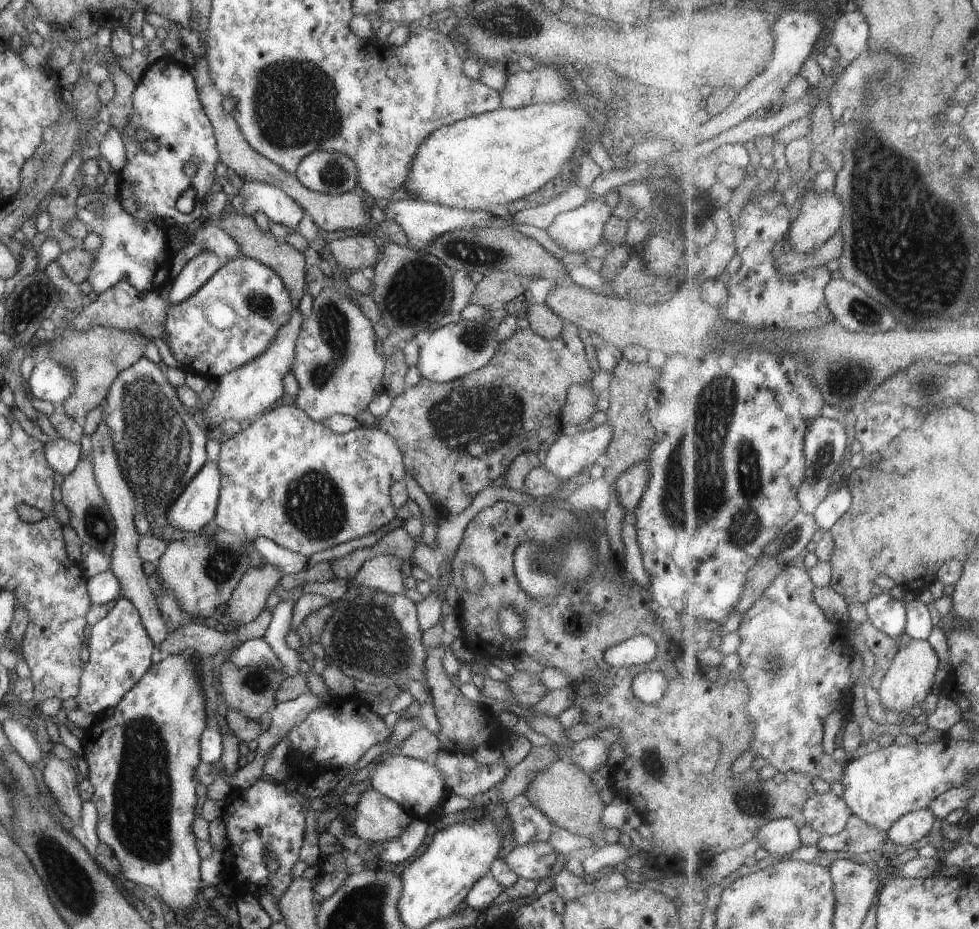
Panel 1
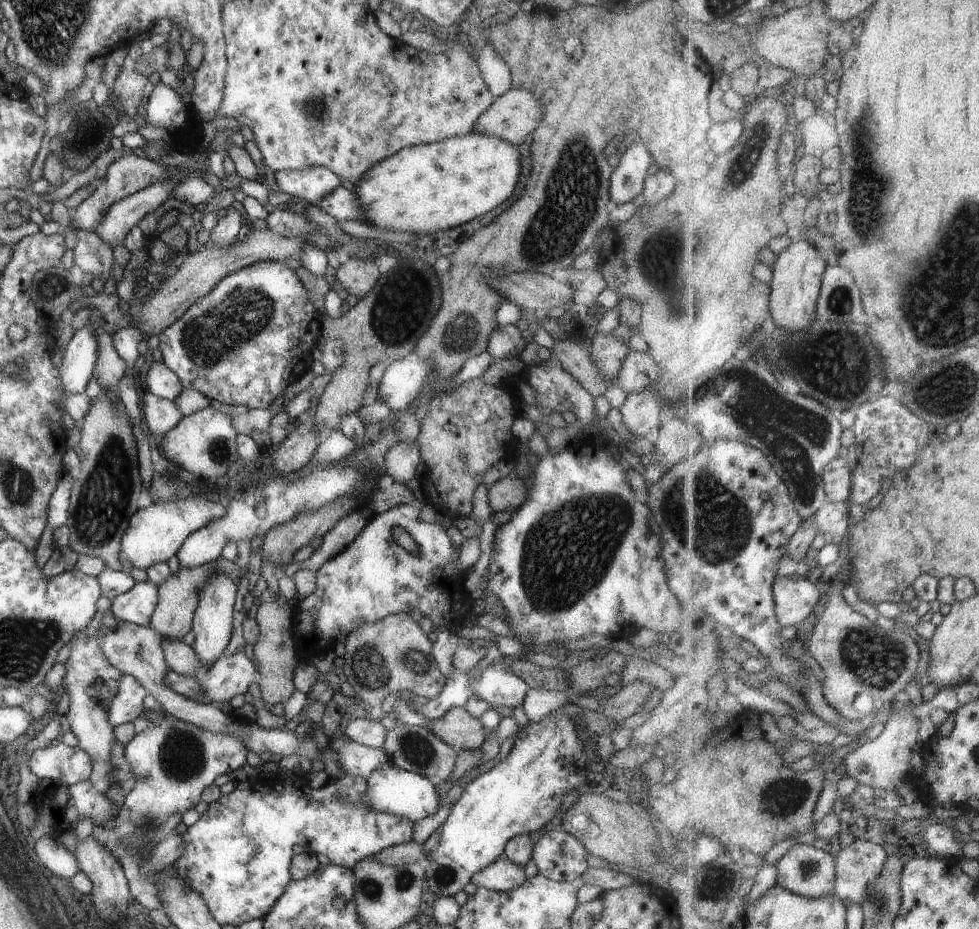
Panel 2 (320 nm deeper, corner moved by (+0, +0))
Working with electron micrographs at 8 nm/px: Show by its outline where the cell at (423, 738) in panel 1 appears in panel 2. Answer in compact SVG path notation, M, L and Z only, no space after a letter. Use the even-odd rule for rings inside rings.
M463 707L448 708L443 716L432 720L425 728L455 751L479 748L488 732L477 717Z

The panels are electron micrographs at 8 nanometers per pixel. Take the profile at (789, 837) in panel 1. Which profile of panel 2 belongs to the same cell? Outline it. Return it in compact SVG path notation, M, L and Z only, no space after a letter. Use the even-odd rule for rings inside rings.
M794 844L776 864L778 884L793 894L810 899L836 896L836 858L817 844Z

